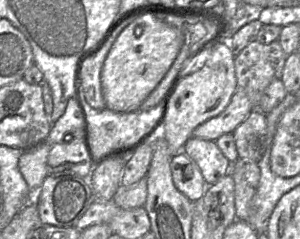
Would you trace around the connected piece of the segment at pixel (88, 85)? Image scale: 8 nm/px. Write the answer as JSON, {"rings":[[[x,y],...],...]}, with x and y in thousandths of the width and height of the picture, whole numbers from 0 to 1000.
{"rings":[[[403,96],[370,142],[360,172],[313,234],[293,243],[270,276],[267,351],[283,423],[313,456],[350,456],[353,435],[340,393],[337,297],[350,247],[397,142],[430,105]]]}

